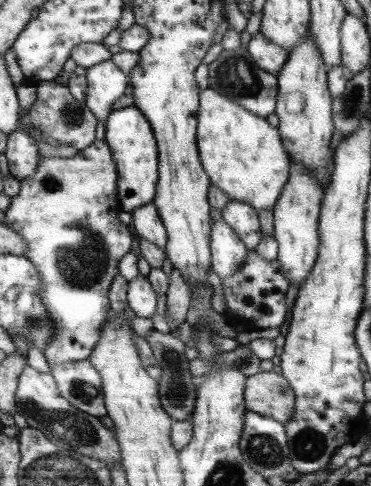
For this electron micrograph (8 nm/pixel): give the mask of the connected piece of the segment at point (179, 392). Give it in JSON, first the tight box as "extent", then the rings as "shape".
{"extent":[146,330,198,421],"shape":[[[153,330],[146,340],[151,346],[157,359],[157,363],[162,368],[159,380],[160,399],[164,410],[168,412],[175,421],[185,421],[194,412],[196,399],[198,396],[197,379],[193,379],[189,372],[190,361],[185,357],[185,344],[169,334]]]}

